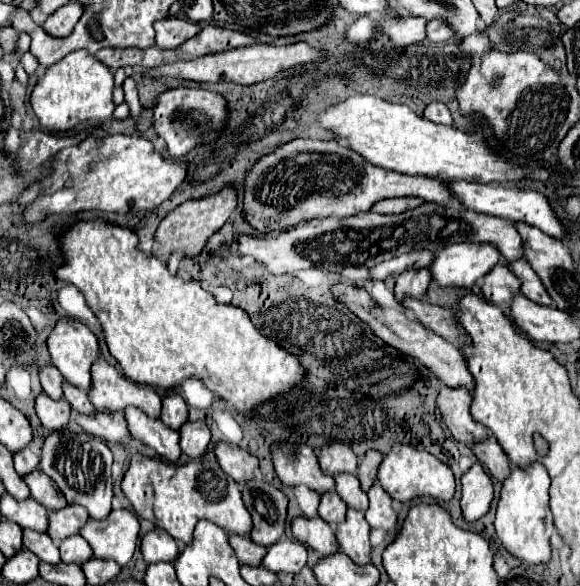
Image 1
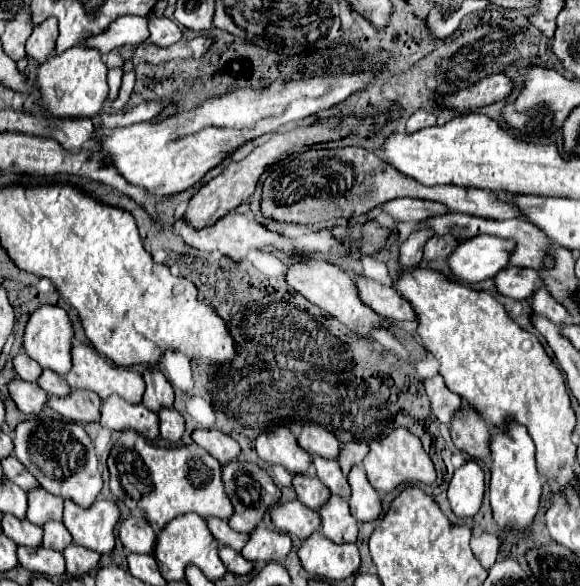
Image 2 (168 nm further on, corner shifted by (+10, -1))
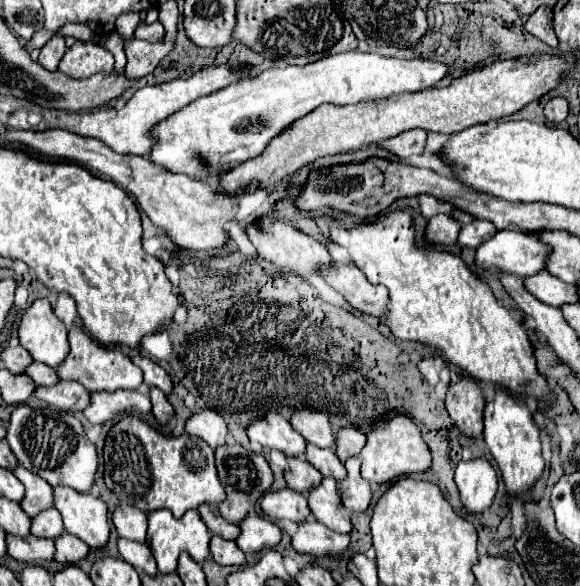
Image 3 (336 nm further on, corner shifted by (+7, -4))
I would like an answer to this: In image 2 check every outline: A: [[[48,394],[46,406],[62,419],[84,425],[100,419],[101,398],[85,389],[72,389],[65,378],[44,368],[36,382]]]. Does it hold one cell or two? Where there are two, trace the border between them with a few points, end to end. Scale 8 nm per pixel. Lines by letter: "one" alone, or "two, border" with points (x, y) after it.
A: two, border (72, 389), (64, 395), (51, 395), (48, 397)

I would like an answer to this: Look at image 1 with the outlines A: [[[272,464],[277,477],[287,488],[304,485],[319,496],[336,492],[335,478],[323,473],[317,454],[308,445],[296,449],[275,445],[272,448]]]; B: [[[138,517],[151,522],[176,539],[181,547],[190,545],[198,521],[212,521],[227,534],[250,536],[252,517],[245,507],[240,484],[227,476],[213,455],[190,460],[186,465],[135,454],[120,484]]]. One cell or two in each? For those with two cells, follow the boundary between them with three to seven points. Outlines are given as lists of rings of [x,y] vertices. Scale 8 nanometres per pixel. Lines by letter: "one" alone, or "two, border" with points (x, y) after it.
A: one
B: one

